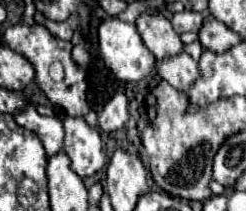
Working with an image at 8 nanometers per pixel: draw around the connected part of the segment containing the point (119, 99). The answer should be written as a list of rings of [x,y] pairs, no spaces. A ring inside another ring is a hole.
[[[116,93],[102,109],[98,117],[98,125],[102,131],[110,133],[116,129],[124,129],[128,121],[128,99],[124,93]]]

